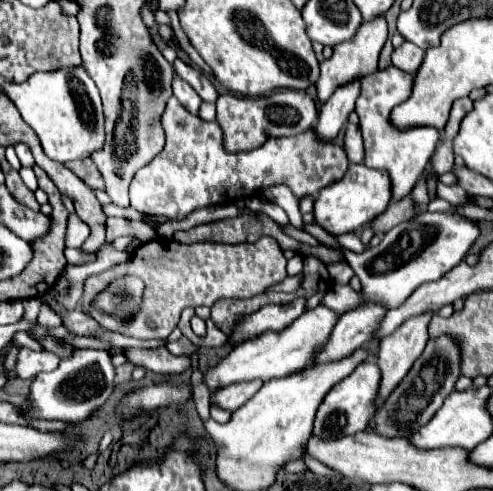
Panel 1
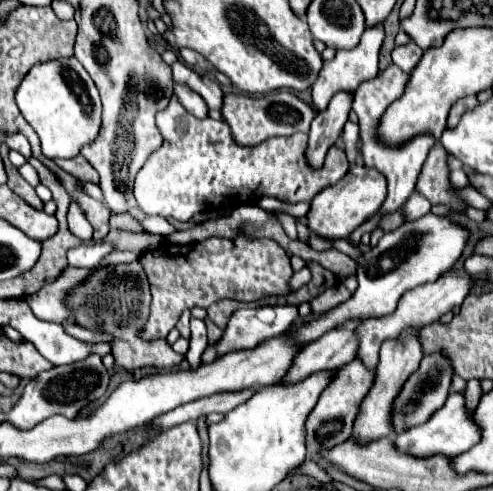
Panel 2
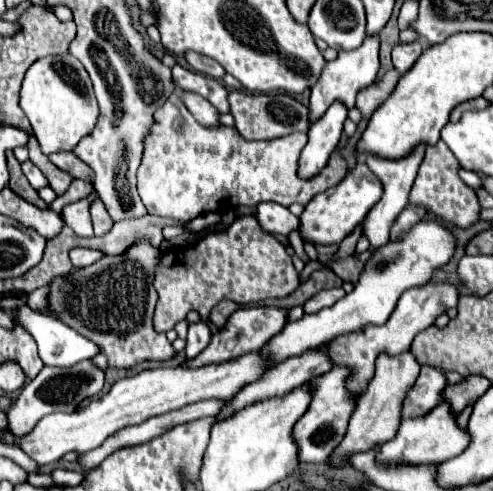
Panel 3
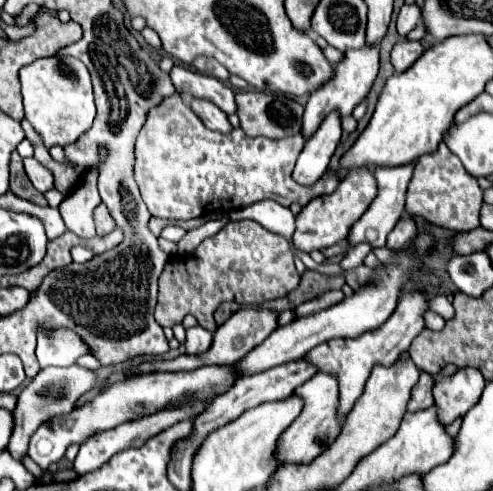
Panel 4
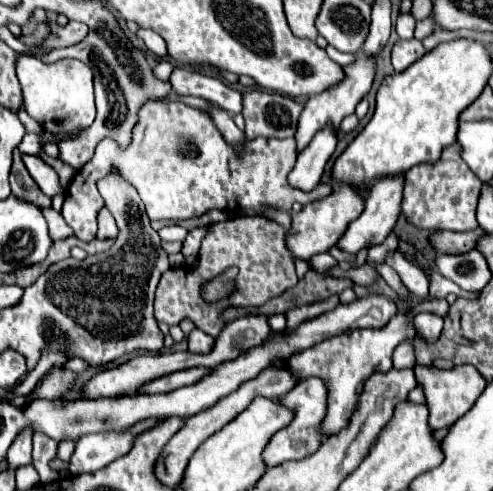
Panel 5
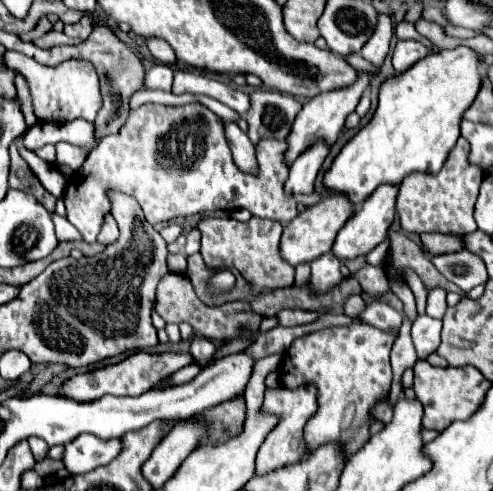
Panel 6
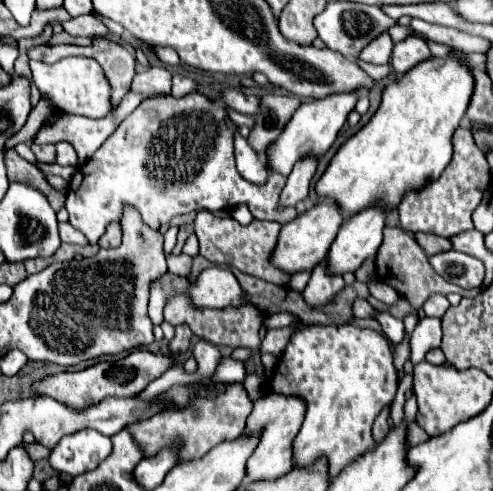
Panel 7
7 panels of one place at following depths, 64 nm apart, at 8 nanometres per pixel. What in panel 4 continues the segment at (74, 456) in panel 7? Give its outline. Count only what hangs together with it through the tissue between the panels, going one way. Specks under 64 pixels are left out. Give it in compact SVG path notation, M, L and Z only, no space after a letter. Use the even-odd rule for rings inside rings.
M194 402L192 406L182 406L182 408L174 408L174 410L168 410L168 412L158 412L158 414L152 414L152 416L146 416L146 418L140 418L136 422L126 422L126 424L120 424L108 432L102 432L100 436L88 440L86 444L80 446L80 452L74 460L74 470L78 474L86 474L86 472L92 472L96 468L100 468L104 462L108 462L116 452L120 450L126 450L126 448L138 448L140 444L144 444L144 440L148 440L150 436L156 436L156 432L162 432L164 428L170 428L172 424L180 422L180 420L194 420L196 416L200 416L200 412L206 412L208 404L206 402Z

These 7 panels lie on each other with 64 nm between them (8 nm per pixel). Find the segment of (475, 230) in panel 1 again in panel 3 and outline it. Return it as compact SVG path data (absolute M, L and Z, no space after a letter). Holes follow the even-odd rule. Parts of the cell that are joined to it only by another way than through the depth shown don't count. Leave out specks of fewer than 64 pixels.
M424 218L414 224L402 238L390 240L384 248L376 248L370 260L360 272L356 288L338 300L332 308L324 308L318 314L306 314L296 322L288 322L280 334L276 334L262 352L276 362L284 362L290 356L298 356L310 348L316 348L336 336L360 330L366 324L384 324L396 308L398 298L404 290L414 286L424 286L430 282L434 270L446 266L456 250L456 236L446 230L434 218Z

